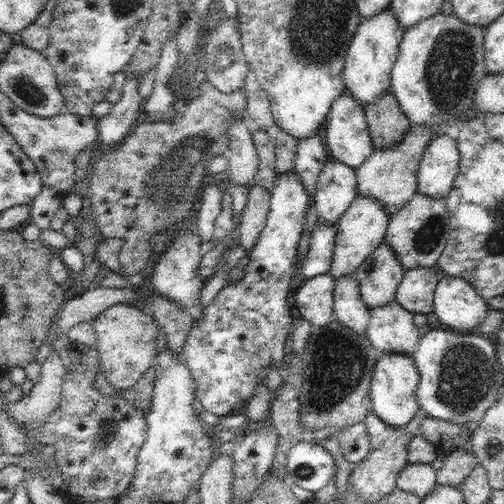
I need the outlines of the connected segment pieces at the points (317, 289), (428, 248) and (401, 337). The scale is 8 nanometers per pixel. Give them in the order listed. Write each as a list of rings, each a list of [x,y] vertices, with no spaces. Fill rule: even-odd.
[[[330,272],[306,279],[296,294],[294,312],[314,326],[327,326],[334,319],[333,288]]]
[[[416,192],[408,203],[390,216],[384,242],[392,247],[404,270],[434,267],[448,240],[448,222],[450,213],[446,207],[446,197],[434,199],[424,193]]]
[[[398,301],[370,307],[366,336],[376,352],[410,353],[418,348],[420,333],[414,325],[413,314]]]

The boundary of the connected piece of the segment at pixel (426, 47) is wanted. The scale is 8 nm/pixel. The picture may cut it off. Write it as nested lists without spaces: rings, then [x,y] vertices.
[[[438,12],[402,32],[398,57],[391,71],[390,90],[396,95],[402,111],[410,119],[410,126],[432,127],[434,134],[431,136],[436,137],[447,134],[448,128],[455,124],[460,114],[465,116],[469,112],[478,82],[487,74],[483,43],[484,31],[478,25],[464,22],[454,12]]]

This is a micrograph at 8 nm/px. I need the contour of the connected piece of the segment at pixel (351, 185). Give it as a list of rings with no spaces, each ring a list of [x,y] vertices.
[[[334,157],[328,158],[320,173],[313,200],[319,218],[336,226],[359,194],[357,187],[357,171]]]

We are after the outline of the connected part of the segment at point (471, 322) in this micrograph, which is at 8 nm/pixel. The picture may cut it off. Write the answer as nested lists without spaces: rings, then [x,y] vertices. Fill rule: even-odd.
[[[443,273],[434,291],[433,304],[442,324],[462,332],[476,331],[489,309],[470,281]]]

